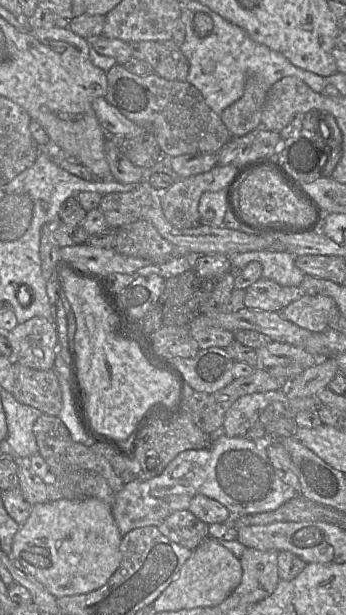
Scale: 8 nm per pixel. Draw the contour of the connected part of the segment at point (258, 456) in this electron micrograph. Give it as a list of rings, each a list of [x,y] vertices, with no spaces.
[[[224,434],[212,436],[212,445],[206,449],[186,450],[179,453],[164,471],[149,480],[135,479],[128,482],[115,493],[112,515],[121,536],[133,529],[145,526],[159,526],[168,516],[179,510],[187,510],[190,501],[197,494],[202,494],[220,502],[231,513],[232,518],[250,514],[271,512],[298,495],[298,491],[283,482],[275,473],[268,458],[264,443],[245,436],[228,437]]]

